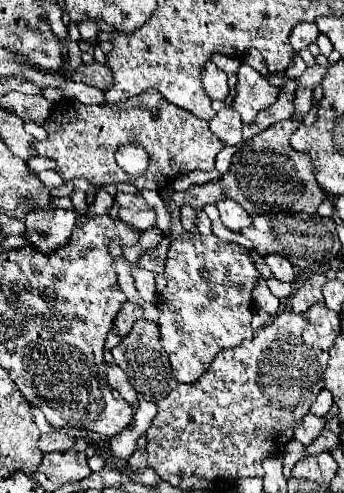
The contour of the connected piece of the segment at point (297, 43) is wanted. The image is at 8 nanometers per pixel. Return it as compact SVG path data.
M301 22L301 24L297 24L297 26L293 28L293 32L291 32L289 38L291 38L293 50L299 52L301 48L307 48L311 42L315 42L317 36L319 36L319 30L317 30L315 24L311 24L311 22Z

